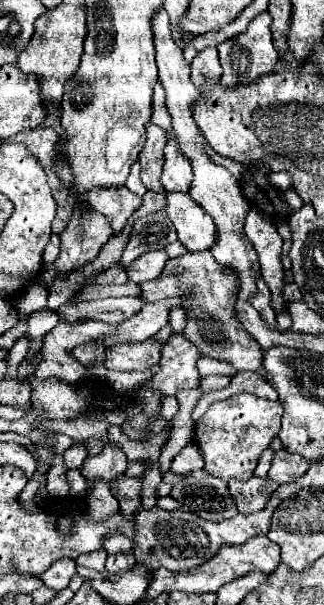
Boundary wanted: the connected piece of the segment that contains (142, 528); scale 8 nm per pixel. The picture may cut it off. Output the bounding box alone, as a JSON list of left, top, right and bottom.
[134,483,298,571]

